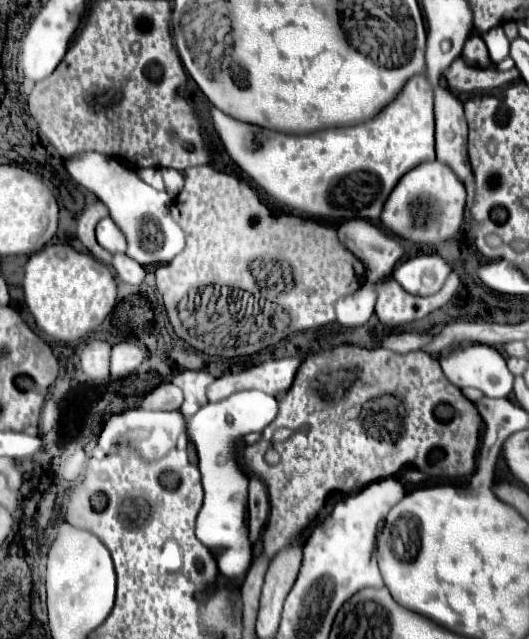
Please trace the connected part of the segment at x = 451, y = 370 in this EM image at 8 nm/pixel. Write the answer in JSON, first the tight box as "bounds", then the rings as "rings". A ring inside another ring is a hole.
{"bounds":[441,345,513,397],"rings":[[[465,345],[447,357],[441,357],[443,373],[455,387],[475,387],[487,397],[507,397],[513,389],[513,375],[509,373],[503,355],[489,345]]]}

